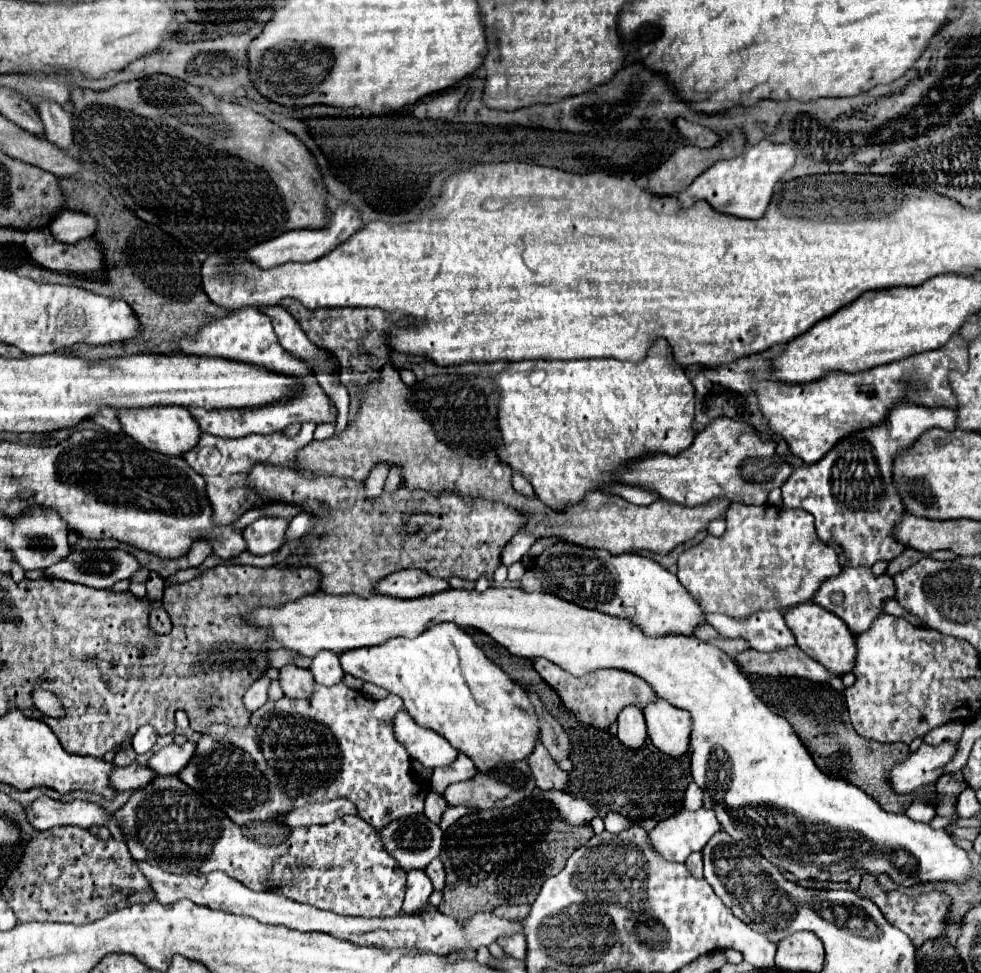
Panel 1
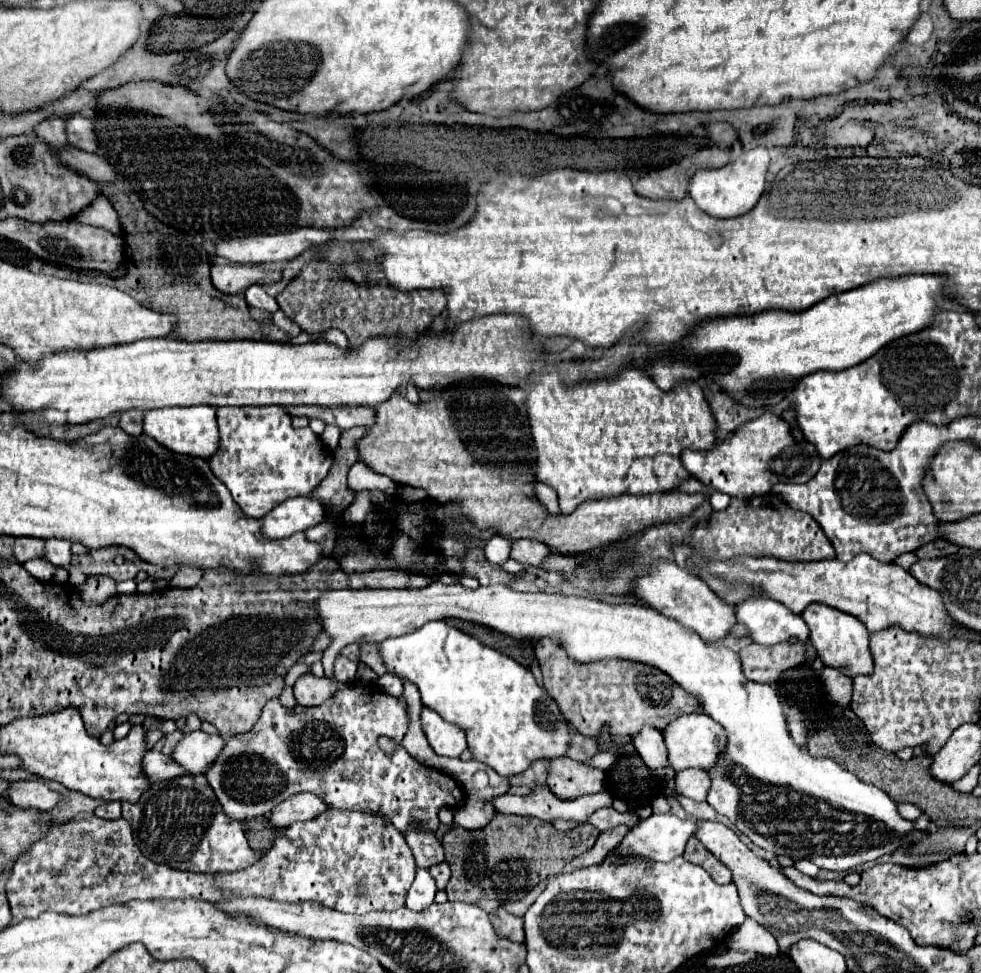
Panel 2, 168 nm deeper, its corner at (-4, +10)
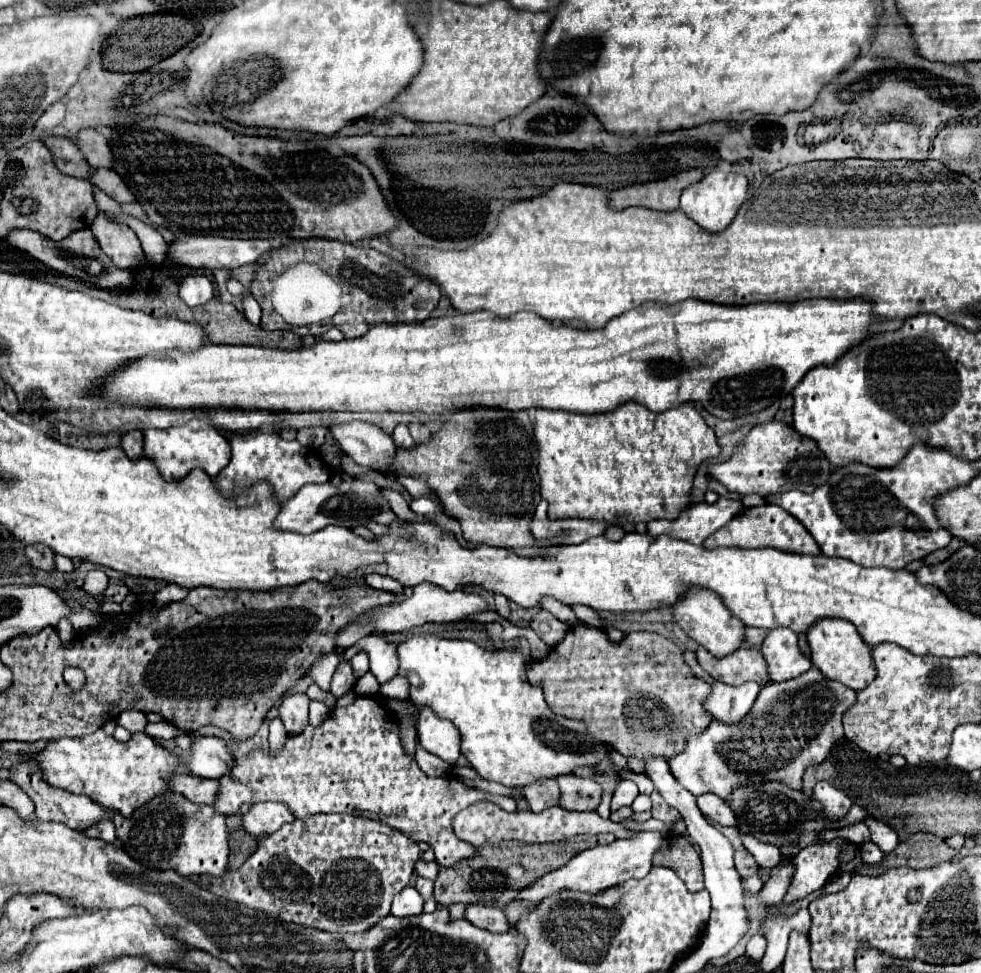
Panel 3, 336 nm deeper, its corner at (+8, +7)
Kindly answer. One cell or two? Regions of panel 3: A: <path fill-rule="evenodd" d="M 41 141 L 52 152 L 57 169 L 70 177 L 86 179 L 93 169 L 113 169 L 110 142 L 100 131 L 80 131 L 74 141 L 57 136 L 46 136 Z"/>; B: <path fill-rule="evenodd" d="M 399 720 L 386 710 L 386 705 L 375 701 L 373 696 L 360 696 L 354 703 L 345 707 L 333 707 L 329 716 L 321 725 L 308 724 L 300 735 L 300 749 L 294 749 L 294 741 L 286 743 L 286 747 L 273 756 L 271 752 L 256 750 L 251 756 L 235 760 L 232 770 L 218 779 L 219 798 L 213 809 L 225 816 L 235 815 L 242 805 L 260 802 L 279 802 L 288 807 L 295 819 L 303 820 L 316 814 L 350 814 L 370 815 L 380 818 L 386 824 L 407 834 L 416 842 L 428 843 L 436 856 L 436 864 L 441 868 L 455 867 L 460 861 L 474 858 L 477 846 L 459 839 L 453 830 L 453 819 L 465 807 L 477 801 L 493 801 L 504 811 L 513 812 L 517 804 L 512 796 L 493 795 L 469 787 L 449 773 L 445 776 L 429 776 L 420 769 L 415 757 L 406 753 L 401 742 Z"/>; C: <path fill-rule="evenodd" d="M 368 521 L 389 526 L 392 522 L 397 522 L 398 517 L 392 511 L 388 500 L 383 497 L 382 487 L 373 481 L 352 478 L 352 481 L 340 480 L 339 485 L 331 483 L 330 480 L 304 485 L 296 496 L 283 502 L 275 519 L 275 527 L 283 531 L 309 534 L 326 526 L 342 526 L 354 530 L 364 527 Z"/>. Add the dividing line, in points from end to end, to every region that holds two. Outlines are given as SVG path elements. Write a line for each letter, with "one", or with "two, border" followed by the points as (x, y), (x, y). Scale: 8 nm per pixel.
A: two, border (74, 141), (74, 144), (93, 168)
B: one
C: one

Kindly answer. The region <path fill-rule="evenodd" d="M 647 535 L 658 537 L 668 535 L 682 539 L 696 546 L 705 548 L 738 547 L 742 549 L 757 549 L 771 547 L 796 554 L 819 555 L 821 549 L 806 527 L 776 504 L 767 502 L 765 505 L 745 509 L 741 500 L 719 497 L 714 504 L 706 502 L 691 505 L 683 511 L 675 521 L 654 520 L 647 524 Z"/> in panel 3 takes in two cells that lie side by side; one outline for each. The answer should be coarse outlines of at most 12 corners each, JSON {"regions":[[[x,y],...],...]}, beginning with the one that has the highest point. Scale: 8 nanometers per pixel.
{"regions":[[[741,500],[691,505],[675,521],[654,520],[647,535],[703,546],[742,512]],[[776,504],[743,508],[705,548],[771,547],[819,555],[806,527]]]}

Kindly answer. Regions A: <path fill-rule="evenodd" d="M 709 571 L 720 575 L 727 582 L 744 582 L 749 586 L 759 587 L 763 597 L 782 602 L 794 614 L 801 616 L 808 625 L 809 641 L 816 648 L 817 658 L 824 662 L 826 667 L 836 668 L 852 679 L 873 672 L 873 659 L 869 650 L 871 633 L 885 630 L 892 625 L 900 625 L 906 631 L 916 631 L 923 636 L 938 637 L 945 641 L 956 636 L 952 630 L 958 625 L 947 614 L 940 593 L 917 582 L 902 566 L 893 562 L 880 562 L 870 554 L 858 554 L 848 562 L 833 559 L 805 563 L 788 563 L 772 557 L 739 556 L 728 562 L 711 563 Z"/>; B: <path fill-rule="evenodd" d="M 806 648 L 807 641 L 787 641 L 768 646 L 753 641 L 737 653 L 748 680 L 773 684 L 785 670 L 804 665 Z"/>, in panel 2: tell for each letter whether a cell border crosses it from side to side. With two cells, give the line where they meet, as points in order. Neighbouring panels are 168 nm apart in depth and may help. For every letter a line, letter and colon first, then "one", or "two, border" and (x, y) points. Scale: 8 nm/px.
A: two, border (799, 615), (810, 603), (820, 602), (854, 615), (871, 632)
B: one

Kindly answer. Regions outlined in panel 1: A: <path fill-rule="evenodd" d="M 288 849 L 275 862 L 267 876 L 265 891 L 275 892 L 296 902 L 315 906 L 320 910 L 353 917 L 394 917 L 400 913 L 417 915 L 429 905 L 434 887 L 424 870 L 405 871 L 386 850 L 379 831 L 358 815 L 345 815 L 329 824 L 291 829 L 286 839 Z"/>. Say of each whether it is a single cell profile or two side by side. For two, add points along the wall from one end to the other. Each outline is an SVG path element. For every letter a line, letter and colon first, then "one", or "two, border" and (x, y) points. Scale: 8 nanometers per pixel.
A: two, border (407, 871), (404, 892), (401, 912)

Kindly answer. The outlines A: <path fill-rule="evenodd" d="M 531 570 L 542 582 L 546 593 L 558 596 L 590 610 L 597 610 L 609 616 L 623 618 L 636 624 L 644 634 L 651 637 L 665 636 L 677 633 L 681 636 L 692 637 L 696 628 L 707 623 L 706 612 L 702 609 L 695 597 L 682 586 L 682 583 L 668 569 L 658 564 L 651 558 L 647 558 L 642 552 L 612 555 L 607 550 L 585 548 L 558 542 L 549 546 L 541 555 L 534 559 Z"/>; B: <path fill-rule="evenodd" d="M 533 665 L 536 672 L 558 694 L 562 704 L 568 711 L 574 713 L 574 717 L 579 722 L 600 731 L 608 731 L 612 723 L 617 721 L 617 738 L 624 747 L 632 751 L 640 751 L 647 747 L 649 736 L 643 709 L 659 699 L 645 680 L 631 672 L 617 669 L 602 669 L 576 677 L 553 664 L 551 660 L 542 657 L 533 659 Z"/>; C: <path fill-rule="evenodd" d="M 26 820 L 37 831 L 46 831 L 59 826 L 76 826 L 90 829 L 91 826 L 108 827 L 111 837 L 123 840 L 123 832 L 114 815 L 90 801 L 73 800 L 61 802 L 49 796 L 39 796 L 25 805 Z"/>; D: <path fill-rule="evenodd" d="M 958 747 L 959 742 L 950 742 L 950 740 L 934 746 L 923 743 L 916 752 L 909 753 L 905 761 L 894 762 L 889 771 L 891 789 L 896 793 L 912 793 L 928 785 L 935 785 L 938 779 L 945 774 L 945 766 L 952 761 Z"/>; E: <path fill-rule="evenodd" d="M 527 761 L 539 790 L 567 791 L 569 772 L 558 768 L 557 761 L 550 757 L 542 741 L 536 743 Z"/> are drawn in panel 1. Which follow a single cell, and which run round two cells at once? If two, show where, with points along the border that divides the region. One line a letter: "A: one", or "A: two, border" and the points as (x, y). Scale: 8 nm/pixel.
A: one
B: two, border (642, 711), (636, 705), (628, 705), (617, 716), (617, 720)
C: one
D: one
E: one

